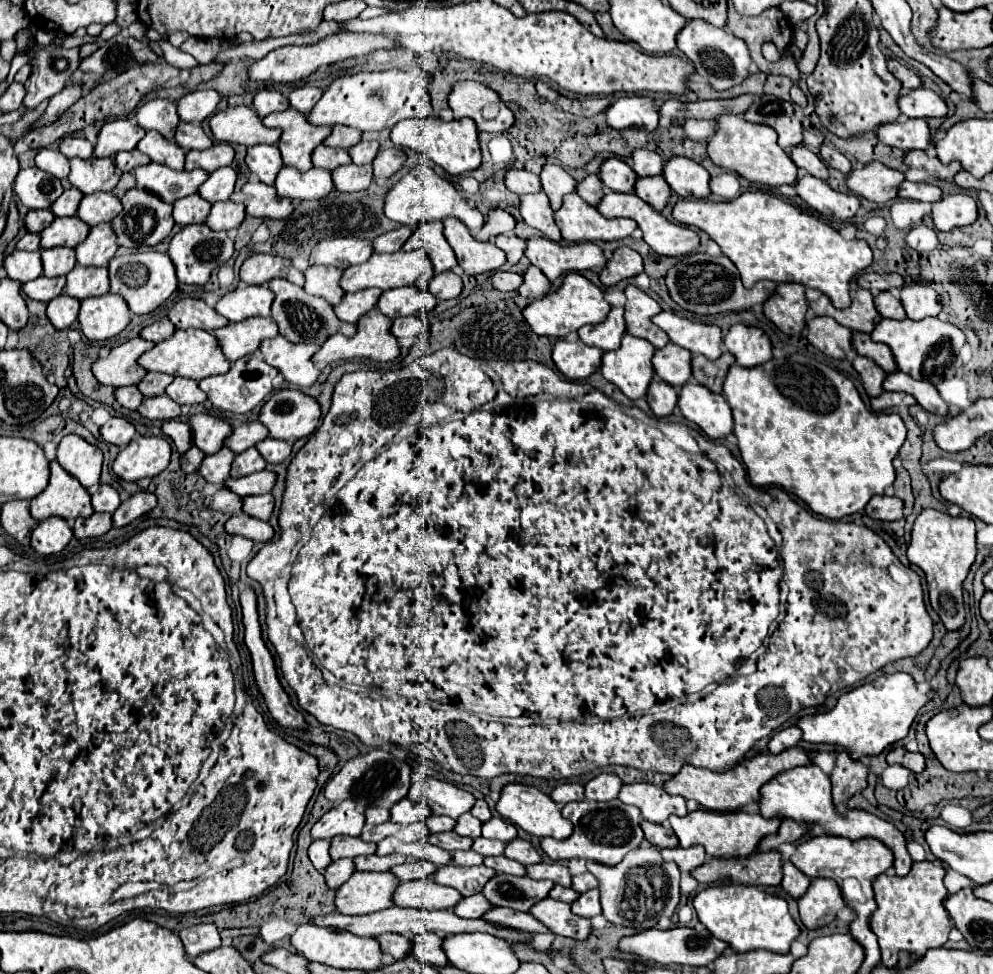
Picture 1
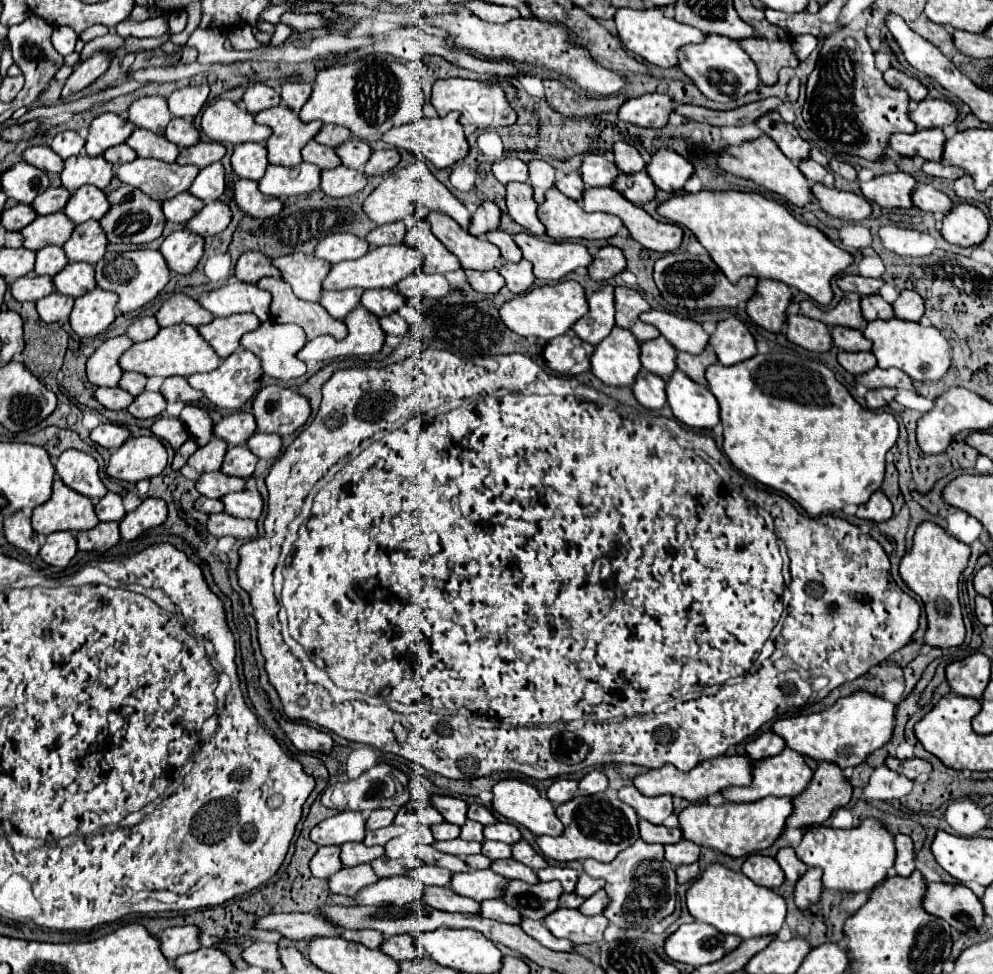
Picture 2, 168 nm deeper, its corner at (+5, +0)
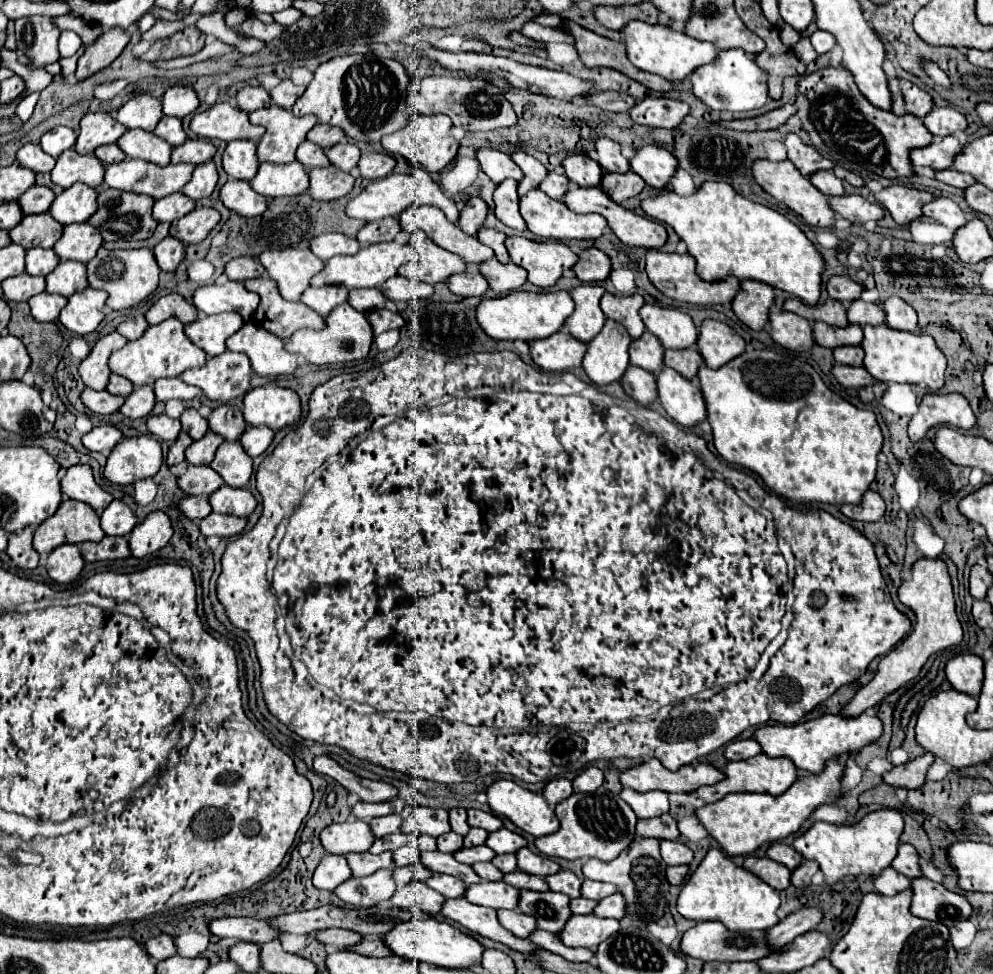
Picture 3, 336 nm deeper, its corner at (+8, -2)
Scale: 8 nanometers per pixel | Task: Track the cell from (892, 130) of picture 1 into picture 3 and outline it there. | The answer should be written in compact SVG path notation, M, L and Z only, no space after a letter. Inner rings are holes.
M948 135L944 139L936 139L932 145L924 149L912 151L912 165L918 167L932 167L934 171L950 169L954 163L954 157L962 153L962 145L954 135Z

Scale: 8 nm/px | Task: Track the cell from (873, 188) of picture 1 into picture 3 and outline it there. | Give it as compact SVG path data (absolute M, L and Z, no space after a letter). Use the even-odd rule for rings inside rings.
M900 185L886 187L874 197L894 217L898 225L908 225L920 219L924 215L922 207L934 201L934 195L930 195L928 191L920 191L914 187L900 187Z

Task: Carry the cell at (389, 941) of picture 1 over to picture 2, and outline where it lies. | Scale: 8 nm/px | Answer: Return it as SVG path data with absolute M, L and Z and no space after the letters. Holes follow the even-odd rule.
M347 929L347 931L343 931L343 937L349 939L349 941L355 941L355 943L361 943L361 945L365 945L369 949L379 949L383 945L383 941L385 941L383 933L375 933L375 931L369 931L369 929L363 929L363 931Z

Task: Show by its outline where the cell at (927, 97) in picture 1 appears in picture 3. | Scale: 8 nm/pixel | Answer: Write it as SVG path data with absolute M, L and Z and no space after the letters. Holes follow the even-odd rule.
M934 107L928 117L924 117L924 125L934 137L944 137L956 131L964 131L968 127L968 121L954 107Z

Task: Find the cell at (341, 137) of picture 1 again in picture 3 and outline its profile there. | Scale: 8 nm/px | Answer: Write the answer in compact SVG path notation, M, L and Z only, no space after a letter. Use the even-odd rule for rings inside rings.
M318 123L318 125L314 125L314 127L308 131L308 139L310 139L312 143L320 145L322 149L328 149L328 147L332 147L332 145L336 145L336 143L346 141L346 135L344 135L344 131L332 127L332 125L322 125L322 123Z

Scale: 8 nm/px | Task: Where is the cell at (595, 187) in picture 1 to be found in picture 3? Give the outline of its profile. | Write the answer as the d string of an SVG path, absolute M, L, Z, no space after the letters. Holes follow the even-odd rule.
M548 173L546 179L538 185L538 189L544 191L544 193L546 193L548 197L552 197L552 199L562 199L564 193L568 191L568 185L570 185L570 181L568 181L566 175Z

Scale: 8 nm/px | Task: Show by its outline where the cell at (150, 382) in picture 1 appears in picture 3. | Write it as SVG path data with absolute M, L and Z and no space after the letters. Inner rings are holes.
M116 373L110 375L110 381L108 381L108 387L106 387L112 395L122 395L122 397L128 397L134 389L134 385L126 379L126 377L120 377Z

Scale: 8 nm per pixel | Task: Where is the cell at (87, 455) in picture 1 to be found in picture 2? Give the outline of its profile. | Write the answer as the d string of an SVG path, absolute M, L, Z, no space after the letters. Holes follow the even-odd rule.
M65 449L55 463L55 471L59 473L65 485L69 485L81 495L103 497L107 493L105 485L97 475L97 461L89 453Z

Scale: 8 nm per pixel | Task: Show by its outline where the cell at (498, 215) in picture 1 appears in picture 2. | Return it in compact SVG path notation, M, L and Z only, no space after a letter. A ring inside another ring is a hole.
M481 203L477 213L471 219L469 233L475 237L485 237L485 233L499 229L501 225L501 209L495 203Z

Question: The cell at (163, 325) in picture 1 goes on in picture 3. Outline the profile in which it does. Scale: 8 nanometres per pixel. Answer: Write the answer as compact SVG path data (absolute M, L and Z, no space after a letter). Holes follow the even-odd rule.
M144 317L128 319L128 321L124 321L124 323L120 323L120 325L116 327L116 331L118 331L120 335L124 335L126 339L130 339L130 341L142 337L142 333L144 333L146 329L148 329L148 323L146 323Z

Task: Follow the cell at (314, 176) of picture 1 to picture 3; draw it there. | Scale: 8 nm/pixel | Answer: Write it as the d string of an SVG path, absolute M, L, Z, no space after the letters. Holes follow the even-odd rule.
M292 161L288 165L260 163L256 177L250 181L252 189L264 197L300 195L308 189L308 183L308 171L298 161Z

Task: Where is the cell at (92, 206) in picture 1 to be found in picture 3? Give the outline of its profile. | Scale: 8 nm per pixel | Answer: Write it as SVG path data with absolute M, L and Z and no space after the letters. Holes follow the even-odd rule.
M74 183L72 187L64 189L48 209L48 213L62 225L84 223L90 219L94 211L96 211L96 191L82 183Z

